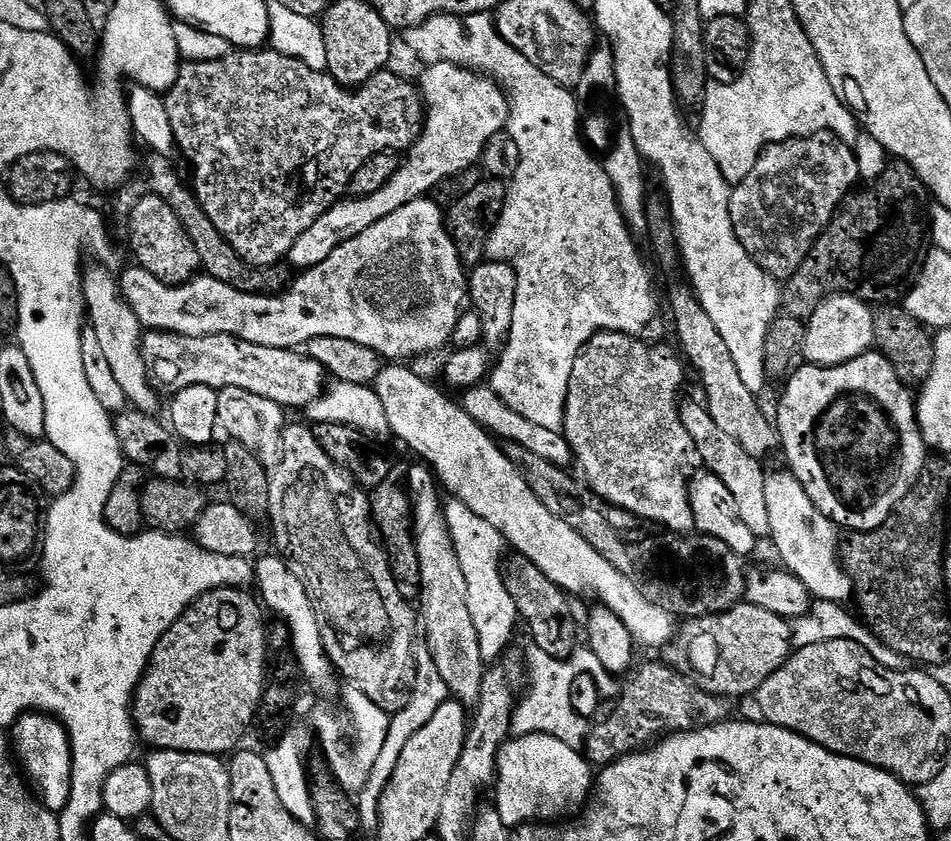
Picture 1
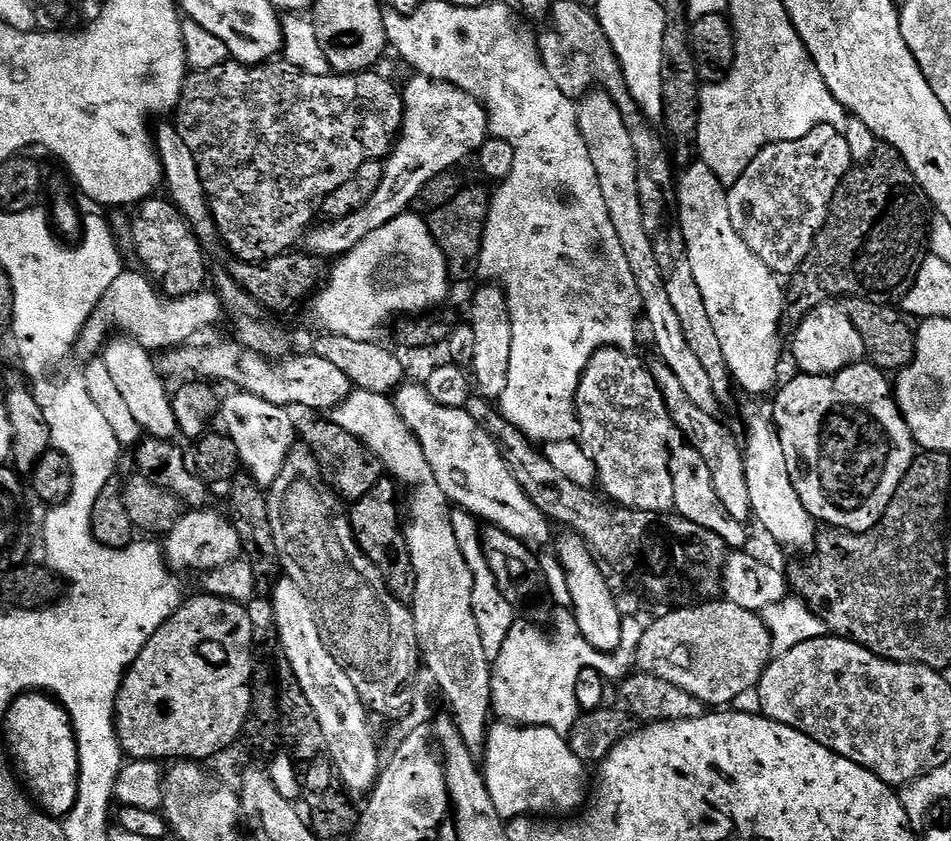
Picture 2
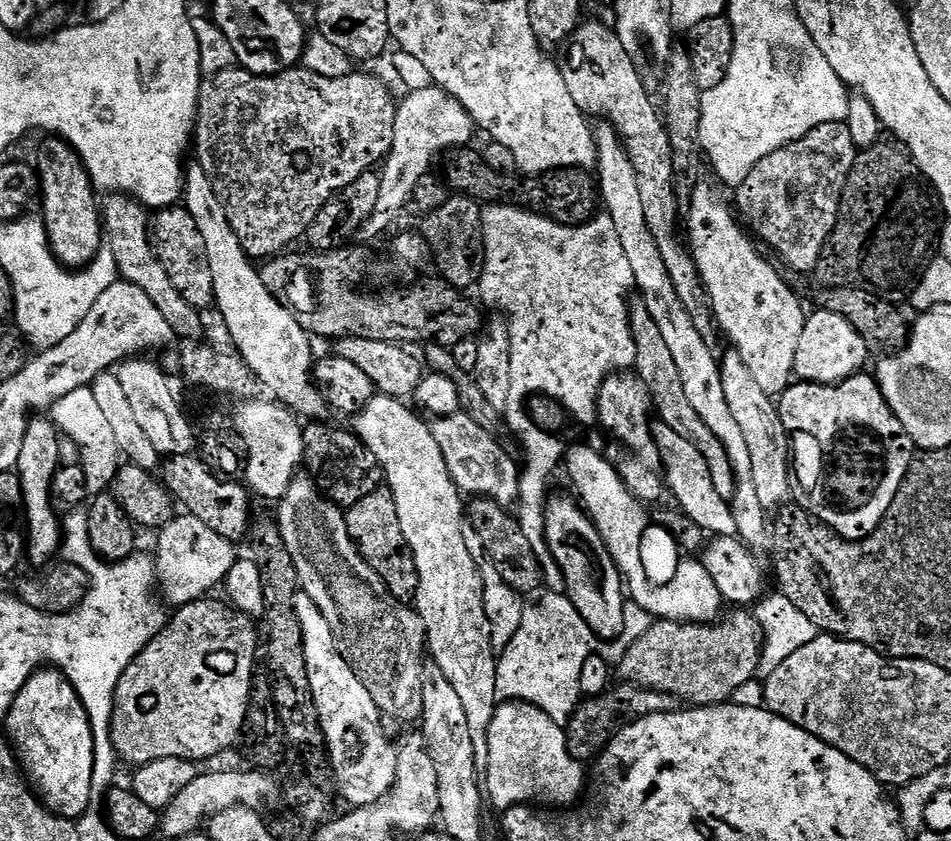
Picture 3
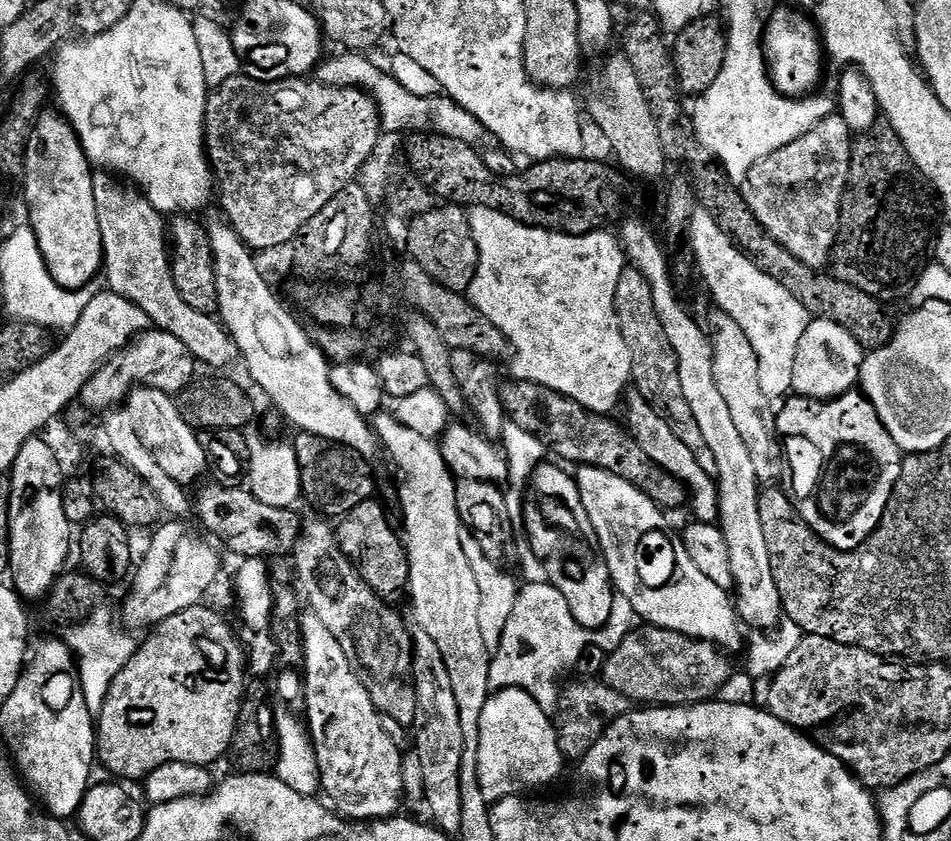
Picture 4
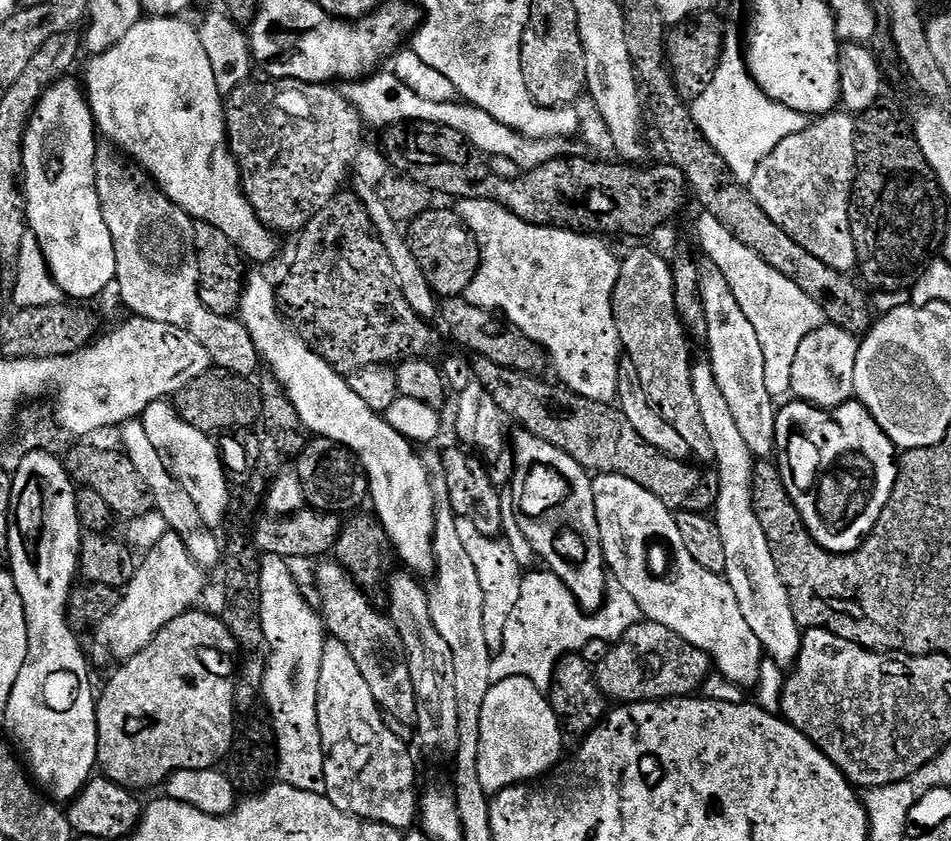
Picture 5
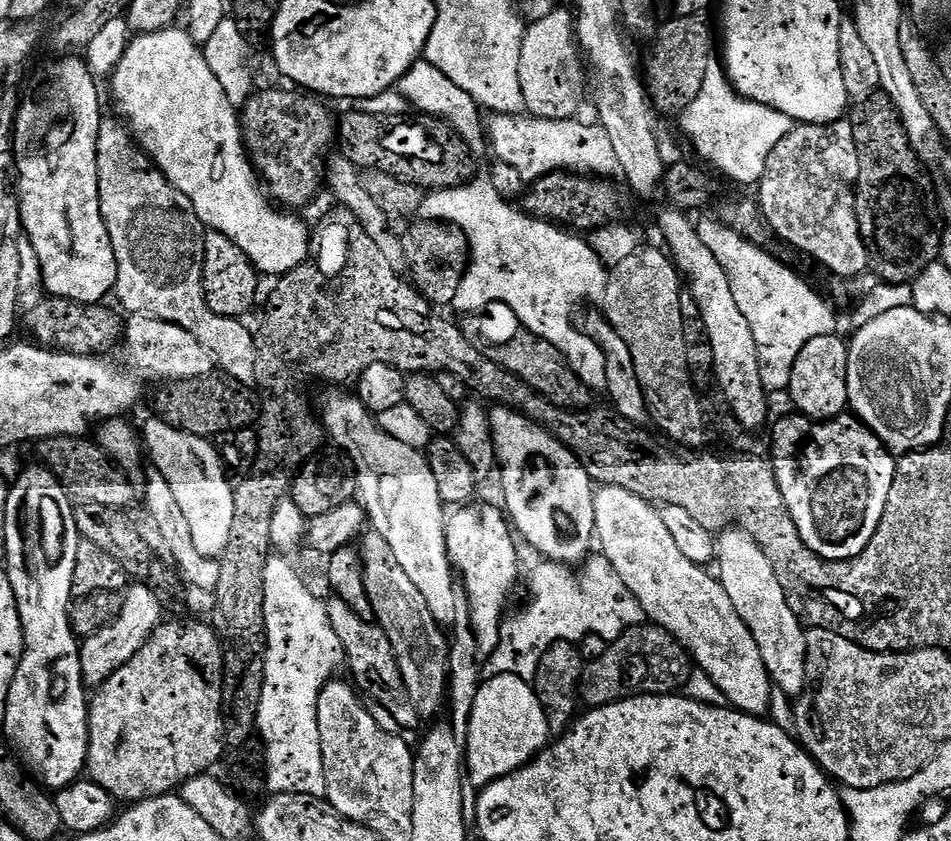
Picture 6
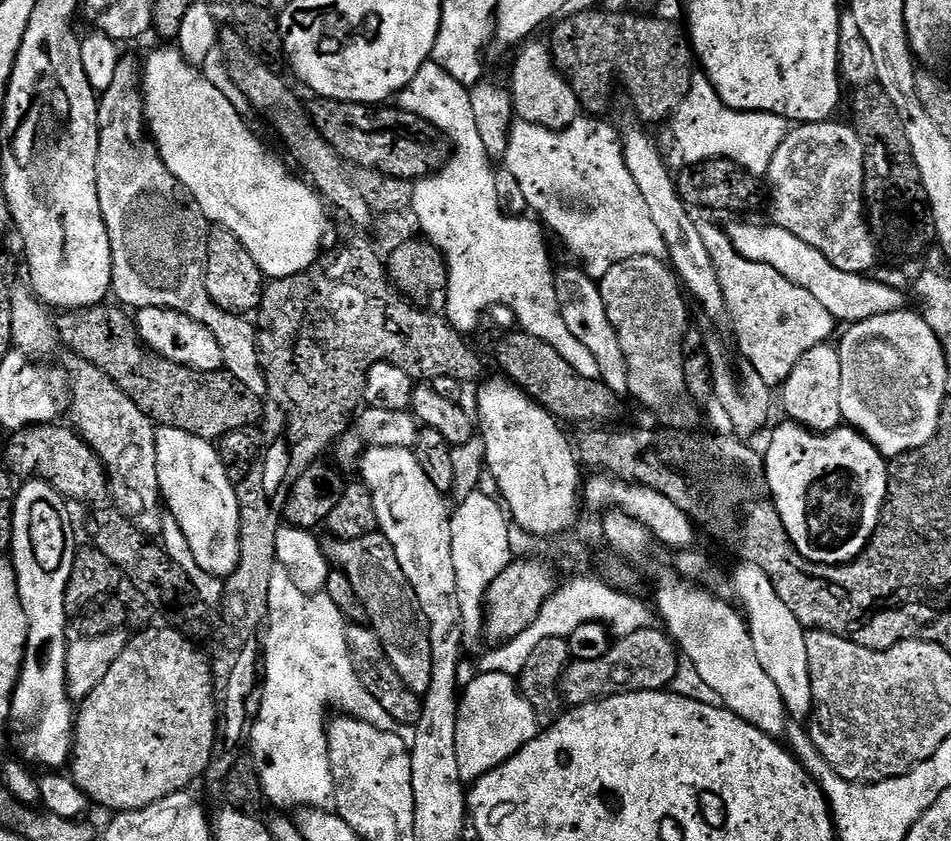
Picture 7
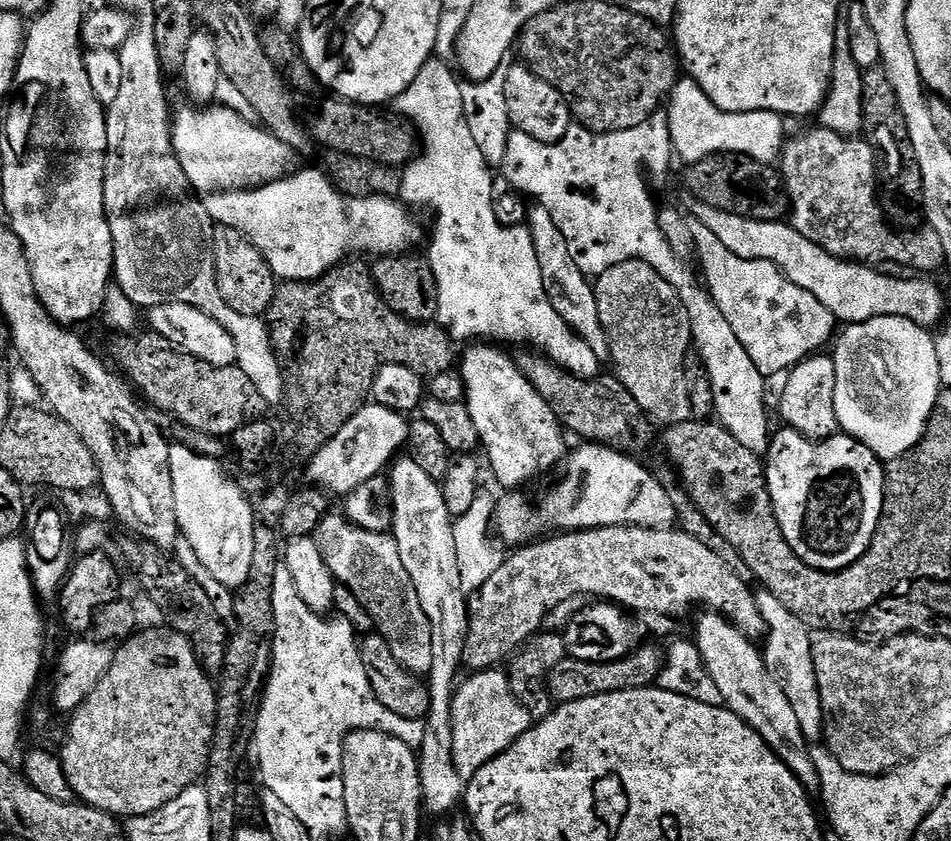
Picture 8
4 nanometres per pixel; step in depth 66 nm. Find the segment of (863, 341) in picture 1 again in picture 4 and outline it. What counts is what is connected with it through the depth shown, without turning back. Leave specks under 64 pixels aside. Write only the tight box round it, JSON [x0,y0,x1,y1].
[792,319,865,400]

